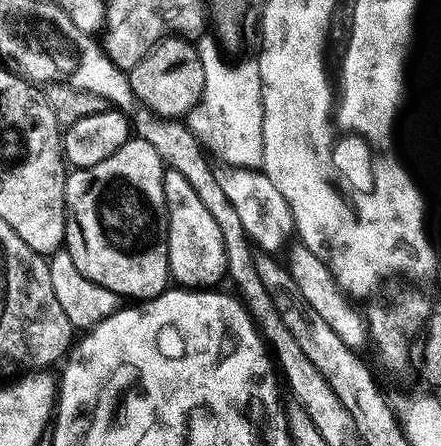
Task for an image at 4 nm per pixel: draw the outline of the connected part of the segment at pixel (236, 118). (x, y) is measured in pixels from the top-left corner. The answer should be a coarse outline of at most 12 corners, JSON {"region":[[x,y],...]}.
{"region":[[196,44],[188,127],[225,165],[261,169],[263,77]]}

